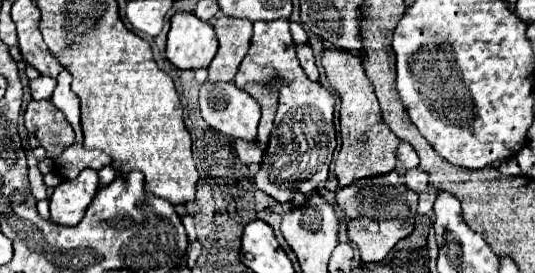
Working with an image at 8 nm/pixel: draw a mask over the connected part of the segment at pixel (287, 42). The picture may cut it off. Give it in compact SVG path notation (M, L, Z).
M255 21L251 47L235 75L235 85L243 87L247 83L265 83L271 79L273 73L283 75L287 85L281 87L279 93L275 127L269 139L269 147L263 155L263 165L255 175L255 187L283 203L293 201L295 189L307 195L327 179L329 163L337 145L333 125L335 97L319 83L309 81L309 77L305 75L295 53L289 21Z

